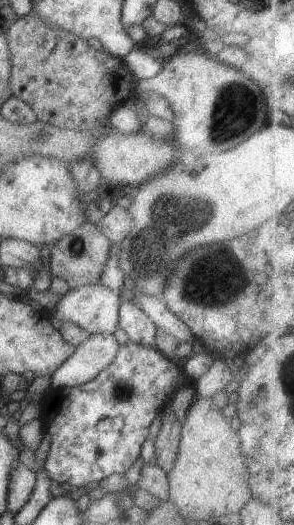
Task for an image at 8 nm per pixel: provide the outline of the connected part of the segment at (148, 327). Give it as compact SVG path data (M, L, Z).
M123 299L118 314L120 328L127 333L131 342L155 347L158 327L136 303Z

